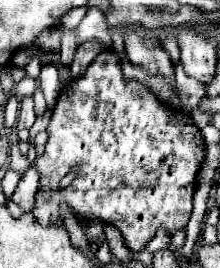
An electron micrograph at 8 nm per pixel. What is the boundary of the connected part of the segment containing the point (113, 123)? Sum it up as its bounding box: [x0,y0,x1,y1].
[32,51,204,251]

